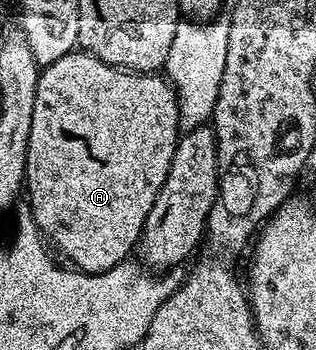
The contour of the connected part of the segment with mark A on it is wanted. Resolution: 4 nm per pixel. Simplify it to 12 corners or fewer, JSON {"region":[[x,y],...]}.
{"region":[[41,69],[24,192],[83,273],[138,248],[182,132],[172,81]]}

